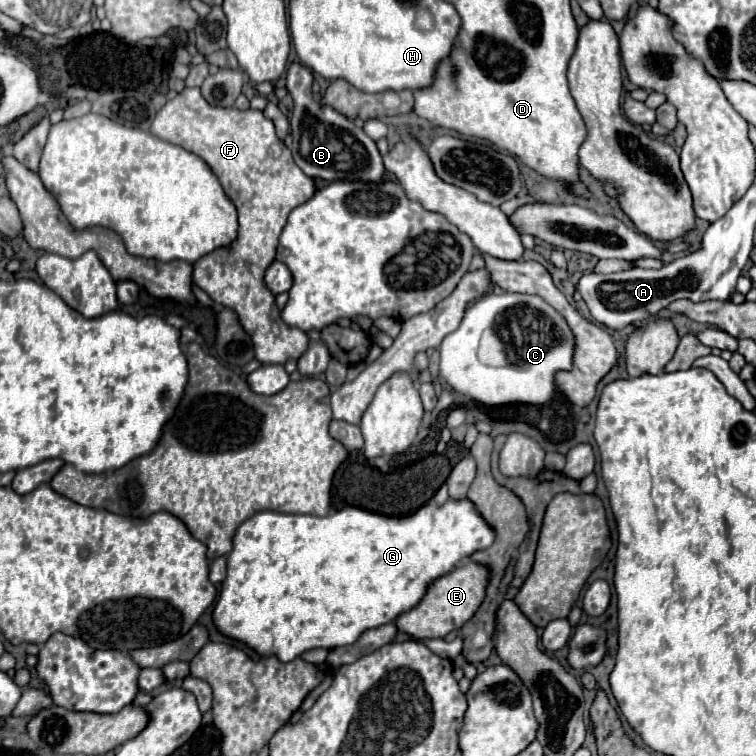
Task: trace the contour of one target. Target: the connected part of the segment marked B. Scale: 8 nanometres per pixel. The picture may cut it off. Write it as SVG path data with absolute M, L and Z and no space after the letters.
M288 62L286 88L294 98L292 110L292 156L300 170L310 178L322 180L360 180L380 182L384 174L382 158L376 142L364 134L352 120L336 112L334 108L322 106L312 98L312 70L298 62Z

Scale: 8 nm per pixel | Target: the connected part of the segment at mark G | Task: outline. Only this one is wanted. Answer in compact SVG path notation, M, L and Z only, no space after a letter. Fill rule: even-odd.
M468 498L458 502L448 500L440 508L428 502L406 518L388 518L354 506L324 518L264 510L242 522L236 530L212 622L224 636L244 642L264 658L276 656L280 662L290 662L314 648L332 650L348 646L364 630L390 624L402 612L414 608L432 580L450 572L458 560L488 548L492 542L492 528Z

